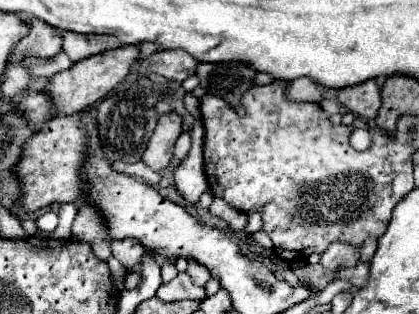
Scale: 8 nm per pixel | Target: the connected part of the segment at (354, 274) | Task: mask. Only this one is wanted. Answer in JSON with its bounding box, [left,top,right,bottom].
[336,262,370,290]

